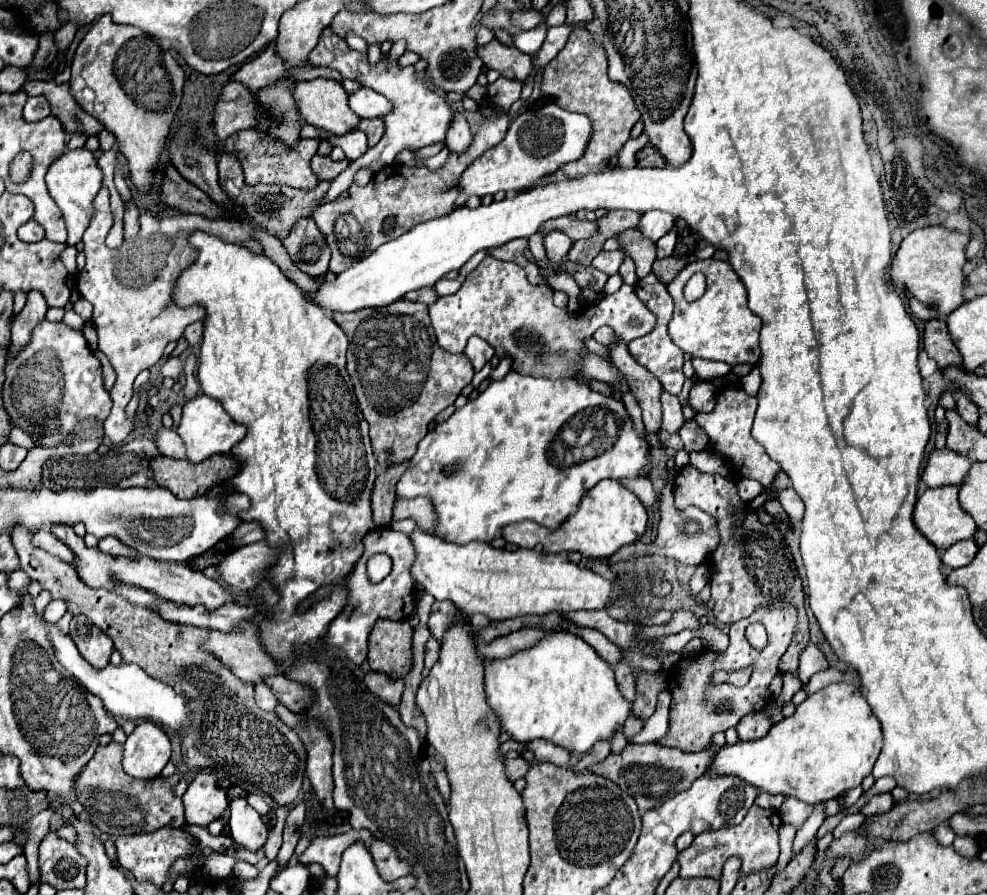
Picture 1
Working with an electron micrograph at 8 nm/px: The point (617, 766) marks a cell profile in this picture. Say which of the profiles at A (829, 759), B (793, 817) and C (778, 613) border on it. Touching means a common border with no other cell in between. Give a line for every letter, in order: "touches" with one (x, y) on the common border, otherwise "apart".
A: touches (713, 759)
B: apart
C: touches (683, 749)

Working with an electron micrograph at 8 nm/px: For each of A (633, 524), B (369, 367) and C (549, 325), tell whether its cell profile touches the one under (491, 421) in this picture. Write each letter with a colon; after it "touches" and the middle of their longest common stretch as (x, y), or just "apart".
A: touches (563, 521)
B: touches (417, 445)
C: touches (542, 376)

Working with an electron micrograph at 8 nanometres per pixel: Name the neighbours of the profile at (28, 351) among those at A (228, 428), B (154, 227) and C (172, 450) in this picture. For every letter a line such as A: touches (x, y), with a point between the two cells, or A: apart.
A: apart
B: touches (111, 406)
C: apart

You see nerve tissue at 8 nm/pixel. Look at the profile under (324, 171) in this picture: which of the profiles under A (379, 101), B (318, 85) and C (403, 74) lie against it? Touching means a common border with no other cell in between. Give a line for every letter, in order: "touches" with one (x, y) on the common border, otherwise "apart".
A: apart
B: apart
C: touches (340, 172)

